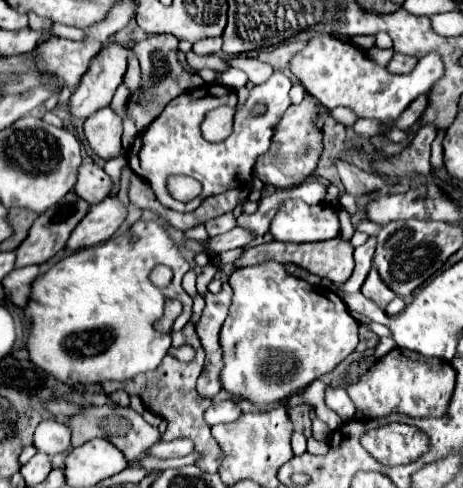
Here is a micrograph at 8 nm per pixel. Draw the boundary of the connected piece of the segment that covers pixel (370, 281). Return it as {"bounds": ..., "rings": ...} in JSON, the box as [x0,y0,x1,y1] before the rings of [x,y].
{"bounds":[360,266,396,308],"rings":[[[374,266],[370,268],[370,272],[368,272],[368,276],[366,276],[366,280],[364,280],[360,292],[362,292],[364,296],[368,296],[370,300],[374,300],[380,308],[384,308],[390,300],[396,298],[396,294],[382,282],[382,278],[378,276],[378,272],[376,272]]]}

